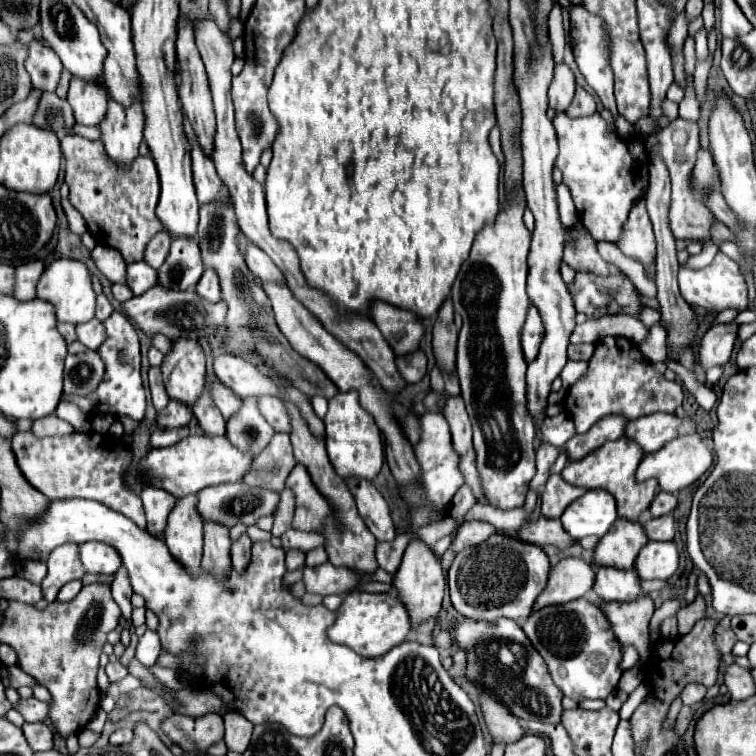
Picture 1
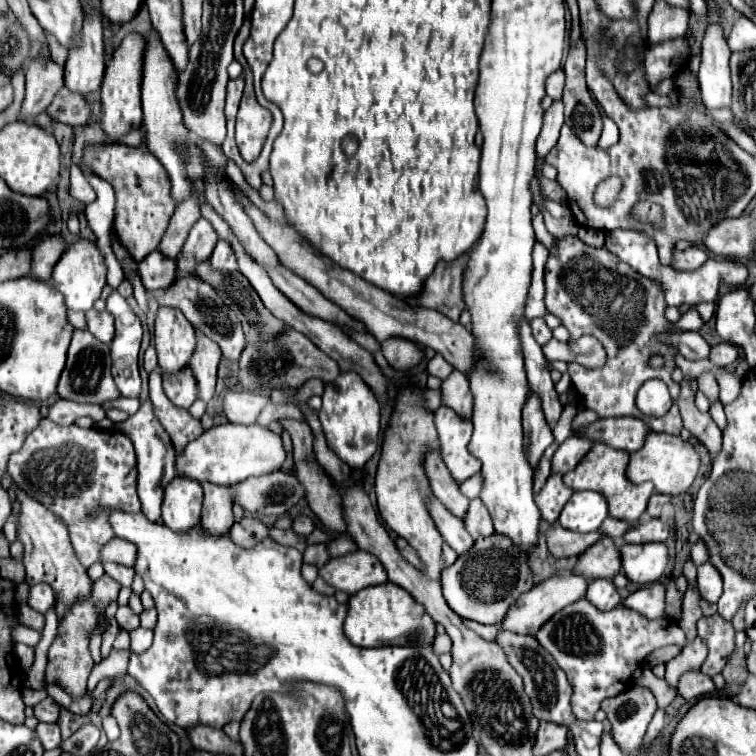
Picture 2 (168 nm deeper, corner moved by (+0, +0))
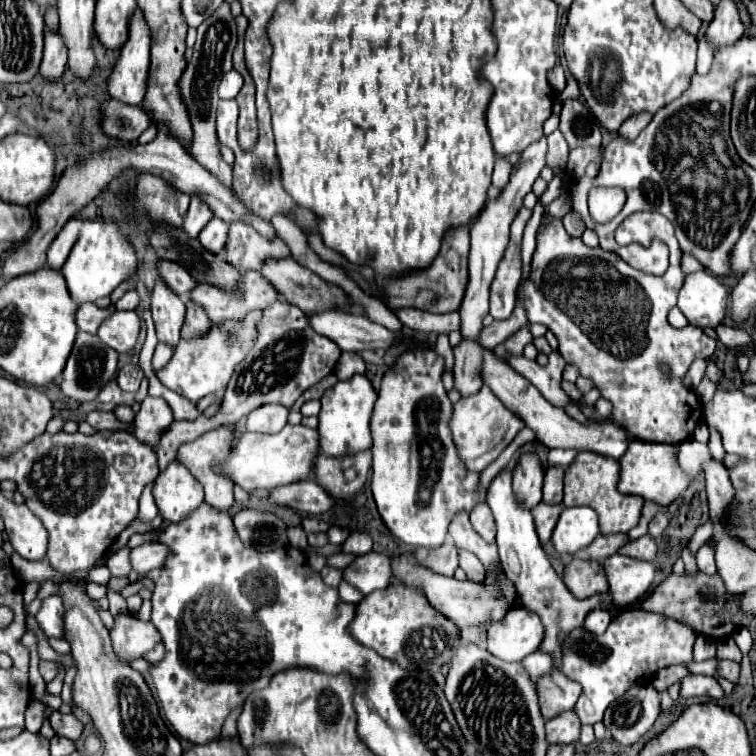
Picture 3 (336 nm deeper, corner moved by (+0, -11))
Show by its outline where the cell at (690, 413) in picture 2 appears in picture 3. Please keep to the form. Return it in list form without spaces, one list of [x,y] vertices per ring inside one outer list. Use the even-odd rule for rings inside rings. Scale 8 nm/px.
[[[713,457],[703,465],[705,481],[707,481],[707,497],[709,497],[709,513],[711,519],[719,527],[719,519],[725,515],[729,501],[733,499],[733,485],[729,481],[729,471],[721,461]]]

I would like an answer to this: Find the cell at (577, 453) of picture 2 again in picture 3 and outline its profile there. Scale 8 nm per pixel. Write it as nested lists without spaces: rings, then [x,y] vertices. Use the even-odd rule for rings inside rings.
[[[557,465],[549,467],[545,473],[545,485],[543,485],[543,501],[545,503],[561,503],[563,501],[563,477],[567,467]]]

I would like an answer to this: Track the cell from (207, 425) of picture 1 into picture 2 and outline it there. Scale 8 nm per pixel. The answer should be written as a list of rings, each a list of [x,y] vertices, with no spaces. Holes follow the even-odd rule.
[[[195,330],[195,338],[197,338],[197,348],[189,364],[199,384],[199,398],[211,400],[215,394],[215,380],[217,380],[217,366],[221,360],[221,350],[217,342],[207,338],[201,330]]]

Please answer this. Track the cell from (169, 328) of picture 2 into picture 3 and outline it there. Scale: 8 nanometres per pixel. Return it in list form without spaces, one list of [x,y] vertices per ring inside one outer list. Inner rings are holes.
[[[157,279],[151,295],[151,313],[159,343],[177,349],[177,343],[181,341],[181,327],[185,323],[185,303],[167,289],[161,279]]]

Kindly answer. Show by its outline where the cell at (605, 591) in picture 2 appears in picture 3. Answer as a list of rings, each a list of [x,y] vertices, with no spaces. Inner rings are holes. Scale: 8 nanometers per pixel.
[[[593,609],[585,617],[585,627],[595,635],[601,635],[609,627],[609,623],[611,623],[611,615],[607,609]]]

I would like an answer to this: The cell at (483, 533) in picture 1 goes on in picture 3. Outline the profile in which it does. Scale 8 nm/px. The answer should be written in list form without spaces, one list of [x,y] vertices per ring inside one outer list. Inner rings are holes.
[[[477,503],[473,507],[471,525],[487,543],[495,543],[495,521],[487,503]]]

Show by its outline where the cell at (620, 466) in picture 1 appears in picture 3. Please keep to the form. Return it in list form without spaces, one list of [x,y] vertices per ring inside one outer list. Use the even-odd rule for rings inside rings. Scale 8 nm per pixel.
[[[581,451],[573,463],[567,467],[565,473],[565,507],[575,507],[575,505],[587,505],[597,511],[599,515],[599,527],[601,533],[627,533],[633,527],[637,527],[641,519],[641,509],[645,499],[641,497],[631,497],[623,495],[617,491],[617,481],[619,481],[619,461],[609,459],[603,455],[593,455],[589,451]]]

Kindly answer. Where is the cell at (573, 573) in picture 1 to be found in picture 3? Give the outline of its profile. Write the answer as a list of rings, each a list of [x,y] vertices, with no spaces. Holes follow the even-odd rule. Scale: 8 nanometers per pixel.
[[[517,605],[509,609],[503,621],[487,631],[487,651],[503,661],[521,661],[541,647],[545,627],[537,615]]]

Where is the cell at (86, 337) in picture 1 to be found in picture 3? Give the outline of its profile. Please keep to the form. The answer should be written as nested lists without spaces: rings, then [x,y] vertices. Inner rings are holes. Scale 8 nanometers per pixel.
[[[115,311],[109,319],[105,319],[105,323],[101,323],[97,337],[117,353],[125,353],[133,349],[139,335],[139,325],[141,319],[135,311]]]

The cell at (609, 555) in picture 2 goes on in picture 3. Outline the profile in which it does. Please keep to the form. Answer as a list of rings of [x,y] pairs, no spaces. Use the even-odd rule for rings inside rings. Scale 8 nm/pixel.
[[[571,559],[565,565],[563,581],[577,599],[587,599],[591,595],[605,593],[609,589],[607,575],[603,571],[603,563],[599,561]]]

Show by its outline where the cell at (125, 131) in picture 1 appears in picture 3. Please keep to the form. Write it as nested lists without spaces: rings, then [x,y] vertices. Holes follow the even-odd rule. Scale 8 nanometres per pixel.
[[[137,9],[129,23],[129,39],[123,45],[107,81],[107,91],[113,99],[127,105],[143,103],[149,75],[149,43],[149,27],[141,15],[141,9]]]

